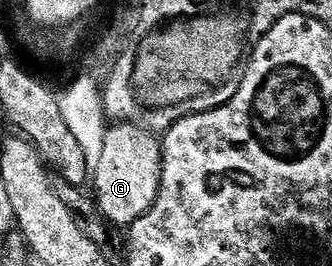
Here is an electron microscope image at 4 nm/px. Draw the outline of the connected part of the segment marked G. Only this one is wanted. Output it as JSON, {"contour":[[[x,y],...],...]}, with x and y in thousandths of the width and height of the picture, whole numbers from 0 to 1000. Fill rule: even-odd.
{"contour":[[[377,451],[328,470],[316,496],[307,602],[283,680],[289,759],[301,789],[337,835],[370,857],[395,853],[470,759],[482,718],[488,647],[488,534],[437,477]]]}

